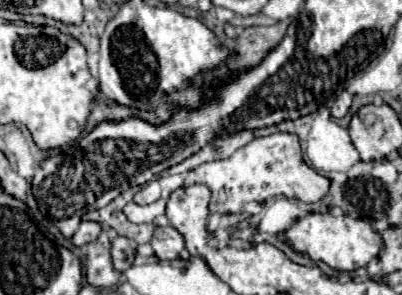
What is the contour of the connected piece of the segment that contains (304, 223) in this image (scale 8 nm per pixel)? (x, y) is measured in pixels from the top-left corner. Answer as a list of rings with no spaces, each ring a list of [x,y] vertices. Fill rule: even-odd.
[[[305,214],[301,216],[293,228],[285,232],[287,244],[297,252],[311,256],[315,262],[325,262],[333,270],[353,272],[357,268],[367,266],[373,258],[379,256],[381,238],[373,230],[367,218],[351,218],[351,216],[331,216],[331,214]]]

